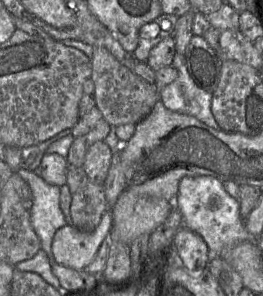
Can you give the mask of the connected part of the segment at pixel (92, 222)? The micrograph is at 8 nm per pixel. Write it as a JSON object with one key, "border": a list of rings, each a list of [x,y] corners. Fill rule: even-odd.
{"border":[[[102,118],[87,135],[74,138],[66,157],[68,170],[67,184],[72,197],[70,208],[71,224],[81,231],[93,231],[100,223],[103,214],[106,211],[111,210],[106,201],[104,183],[95,183],[91,181],[84,169],[85,155],[88,148],[97,141],[104,141],[108,136],[110,129],[111,125]]]}

